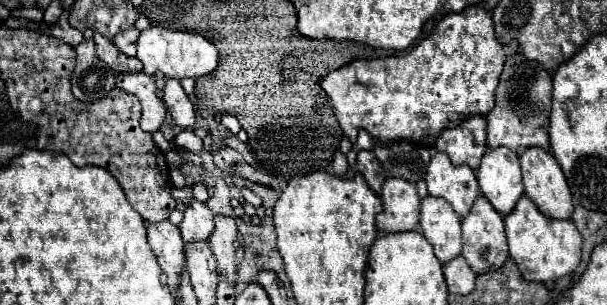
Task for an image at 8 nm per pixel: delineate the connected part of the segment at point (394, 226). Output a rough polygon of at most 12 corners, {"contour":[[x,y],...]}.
{"contour":[[398,177],[382,185],[376,227],[386,233],[418,227],[416,185]]}

